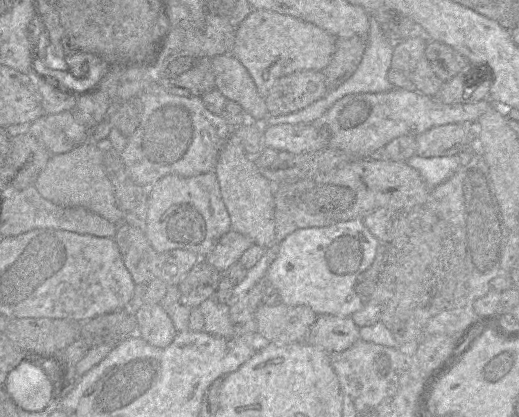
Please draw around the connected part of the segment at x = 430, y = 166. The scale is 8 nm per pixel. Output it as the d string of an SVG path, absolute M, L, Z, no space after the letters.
M410 157L406 163L417 170L430 189L449 179L461 164L461 157Z

